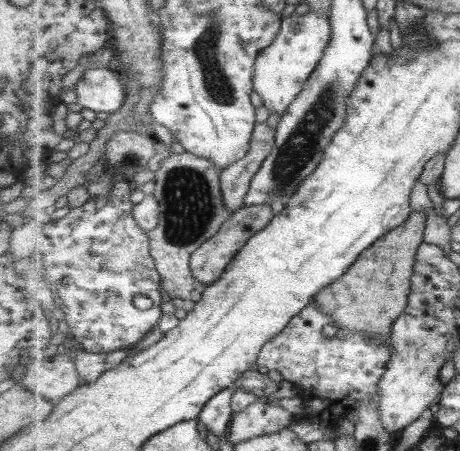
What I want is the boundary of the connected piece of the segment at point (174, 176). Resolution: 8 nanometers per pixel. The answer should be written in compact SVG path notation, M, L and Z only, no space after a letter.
M186 150L180 154L168 152L154 172L154 196L161 207L160 225L148 236L151 256L163 276L164 292L171 299L181 298L197 303L203 299L203 292L208 287L192 276L190 262L194 252L209 242L232 216L224 205L221 172L221 168L211 160Z

